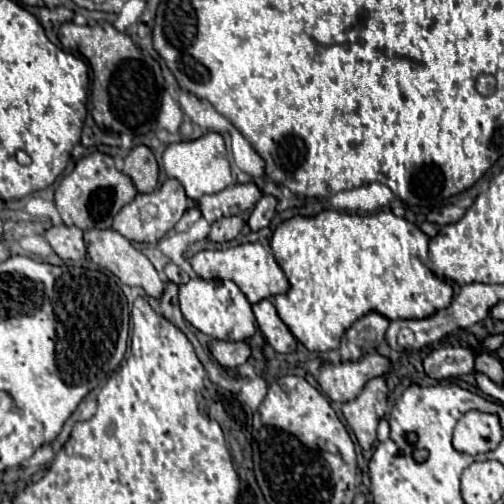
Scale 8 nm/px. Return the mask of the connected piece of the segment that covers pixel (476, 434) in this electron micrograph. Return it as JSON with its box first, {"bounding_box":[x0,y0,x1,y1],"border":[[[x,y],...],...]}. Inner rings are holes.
{"bounding_box":[454,411,502,453],"border":[[[468,411],[454,429],[454,447],[462,453],[488,453],[502,441],[502,429],[496,415]]]}

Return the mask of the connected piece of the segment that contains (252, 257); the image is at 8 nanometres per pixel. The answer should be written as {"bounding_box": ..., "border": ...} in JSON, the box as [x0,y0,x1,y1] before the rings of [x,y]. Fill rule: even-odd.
{"bounding_box":[188,243,288,303],"border":[[[244,243],[230,249],[216,249],[216,251],[200,251],[188,259],[194,273],[202,279],[230,279],[234,281],[240,291],[248,297],[250,303],[258,303],[258,299],[270,299],[276,293],[284,293],[288,289],[288,279],[284,271],[278,267],[272,253],[268,253],[260,243]]]}

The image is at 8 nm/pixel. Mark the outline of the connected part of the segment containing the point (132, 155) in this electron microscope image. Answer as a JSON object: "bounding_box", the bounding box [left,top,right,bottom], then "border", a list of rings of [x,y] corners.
{"bounding_box":[122,145,158,193],"border":[[[138,145],[126,155],[122,171],[134,179],[140,193],[150,193],[158,185],[158,161],[146,145]]]}

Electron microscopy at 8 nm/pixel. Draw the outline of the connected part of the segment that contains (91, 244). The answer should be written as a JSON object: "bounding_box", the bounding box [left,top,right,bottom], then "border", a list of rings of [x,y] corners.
{"bounding_box":[84,229,164,297],"border":[[[88,229],[84,231],[84,241],[86,241],[86,251],[88,251],[88,257],[102,269],[108,269],[112,271],[122,283],[126,285],[138,285],[142,287],[148,295],[152,297],[160,297],[162,289],[164,289],[164,281],[158,277],[158,271],[154,269],[154,265],[150,263],[150,259],[132,247],[132,243],[122,237],[118,231],[114,229]]]}

